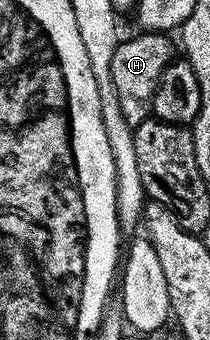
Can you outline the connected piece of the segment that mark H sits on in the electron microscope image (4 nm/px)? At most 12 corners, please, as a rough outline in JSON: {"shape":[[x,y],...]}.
{"shape":[[171,35],[121,39],[110,62],[122,118],[149,119]]}

